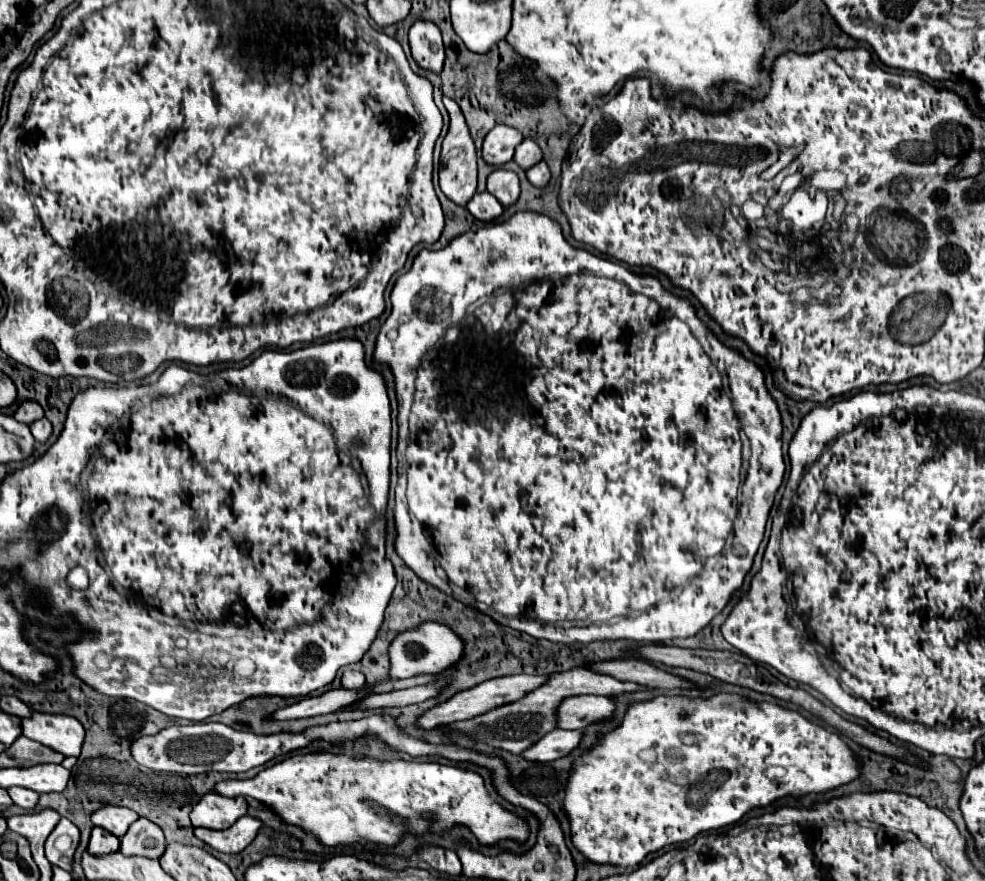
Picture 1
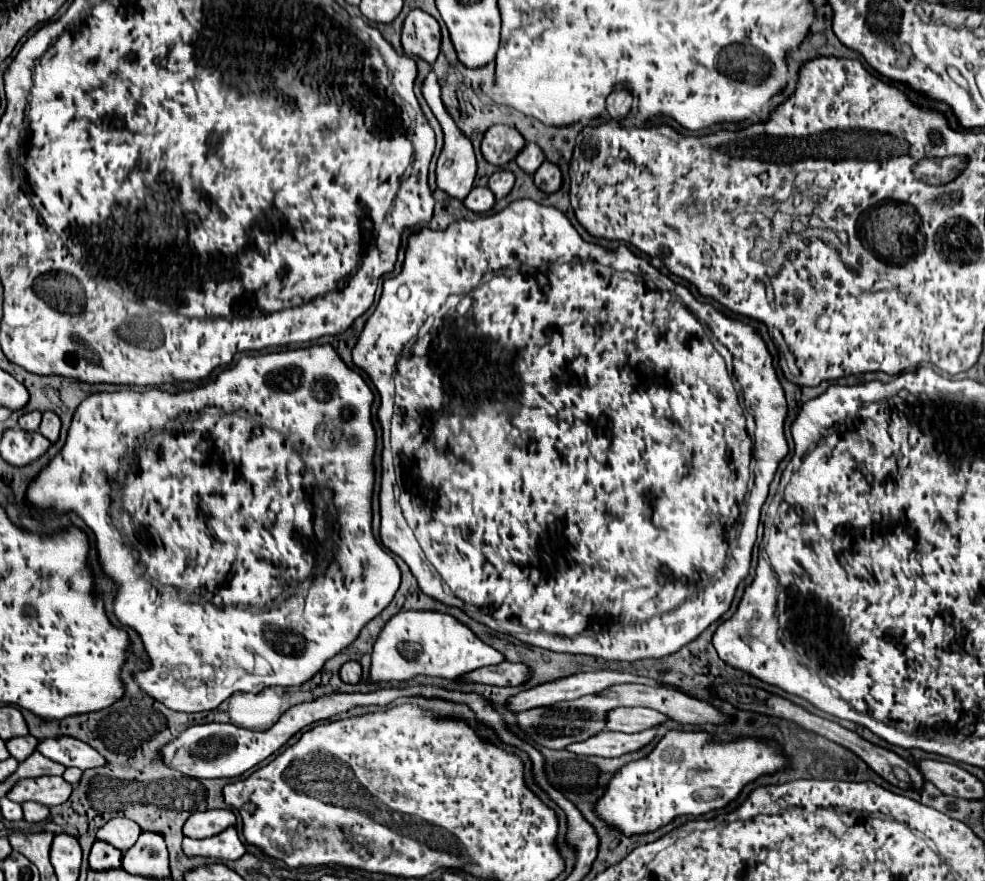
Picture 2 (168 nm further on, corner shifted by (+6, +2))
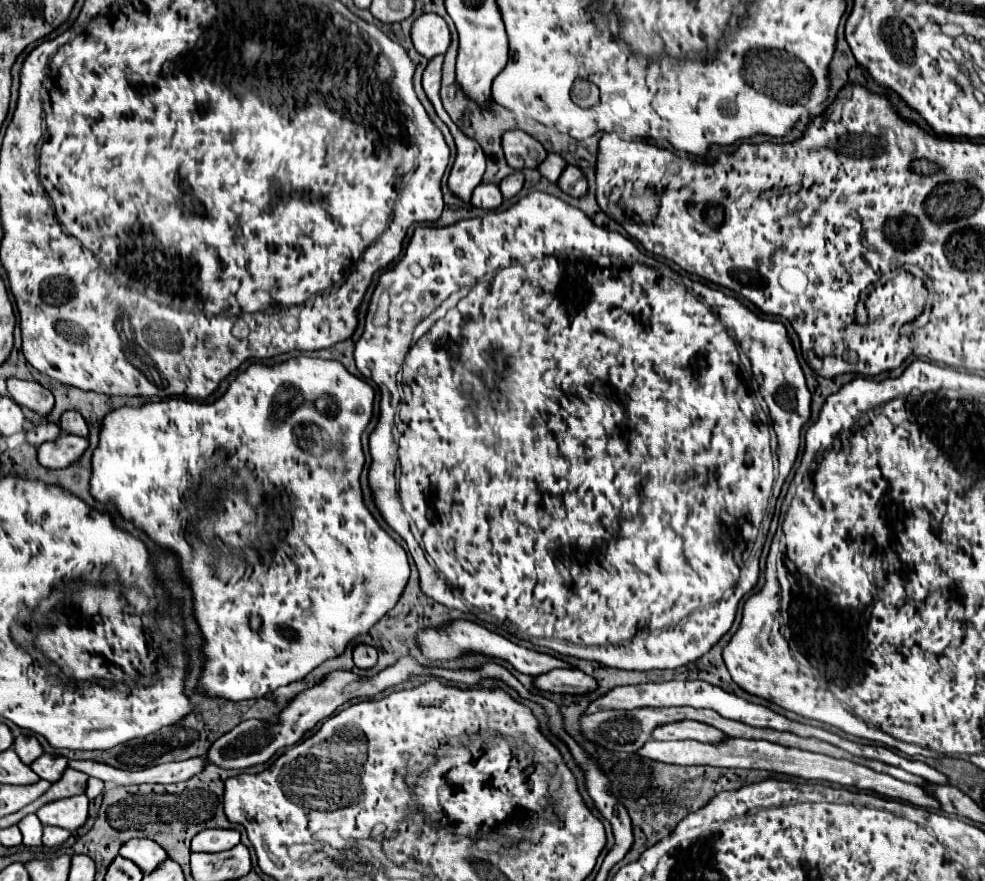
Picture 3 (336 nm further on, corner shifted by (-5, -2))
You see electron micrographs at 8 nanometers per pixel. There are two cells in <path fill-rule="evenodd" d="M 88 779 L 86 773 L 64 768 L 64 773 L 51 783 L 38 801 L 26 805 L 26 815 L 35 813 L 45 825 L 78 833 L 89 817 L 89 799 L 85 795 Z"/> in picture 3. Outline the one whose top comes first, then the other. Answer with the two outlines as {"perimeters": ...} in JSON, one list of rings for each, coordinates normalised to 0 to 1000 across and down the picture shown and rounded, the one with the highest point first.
{"perimeters":[[[[72,871],[65,872],[65,877],[62,877],[58,886],[54,886],[51,893],[46,897],[44,902],[41,902],[39,909],[32,909],[26,914],[26,925],[36,923],[43,913],[49,910],[57,910],[59,907],[72,906],[72,902],[86,901],[90,881],[87,877],[81,876]]],[[[86,901],[72,902],[72,906],[43,913],[37,926],[46,936],[64,939],[72,946],[79,946],[90,927],[89,914],[90,907]]]]}

